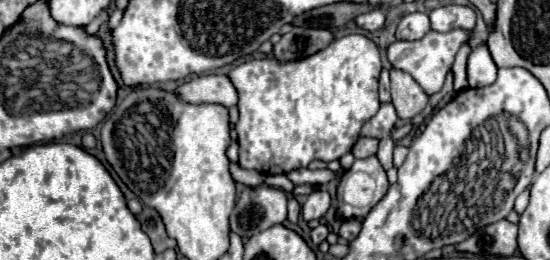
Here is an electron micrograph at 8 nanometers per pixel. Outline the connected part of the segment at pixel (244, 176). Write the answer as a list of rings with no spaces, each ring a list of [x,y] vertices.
[[[234,162],[230,164],[230,174],[234,176],[236,182],[246,184],[246,186],[260,186],[260,184],[264,182],[264,178],[266,178],[266,174],[256,172],[256,170],[244,170],[244,168],[240,168],[240,166],[234,164]]]

